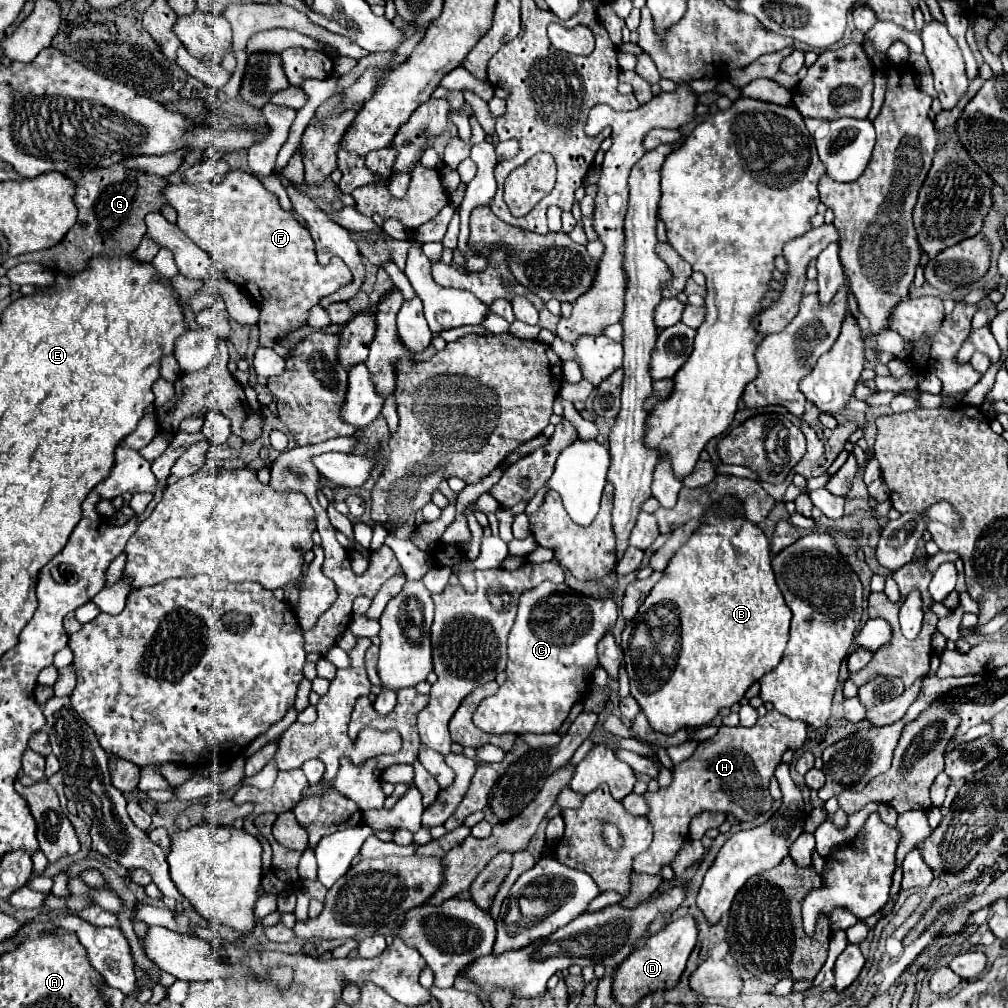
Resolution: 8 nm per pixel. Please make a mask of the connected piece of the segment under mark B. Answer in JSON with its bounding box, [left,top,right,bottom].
[622,495,792,733]

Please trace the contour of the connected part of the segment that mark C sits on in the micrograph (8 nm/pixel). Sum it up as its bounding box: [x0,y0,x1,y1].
[474,581,618,733]

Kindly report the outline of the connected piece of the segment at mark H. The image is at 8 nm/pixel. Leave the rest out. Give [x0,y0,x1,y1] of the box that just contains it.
[634,711,808,875]

